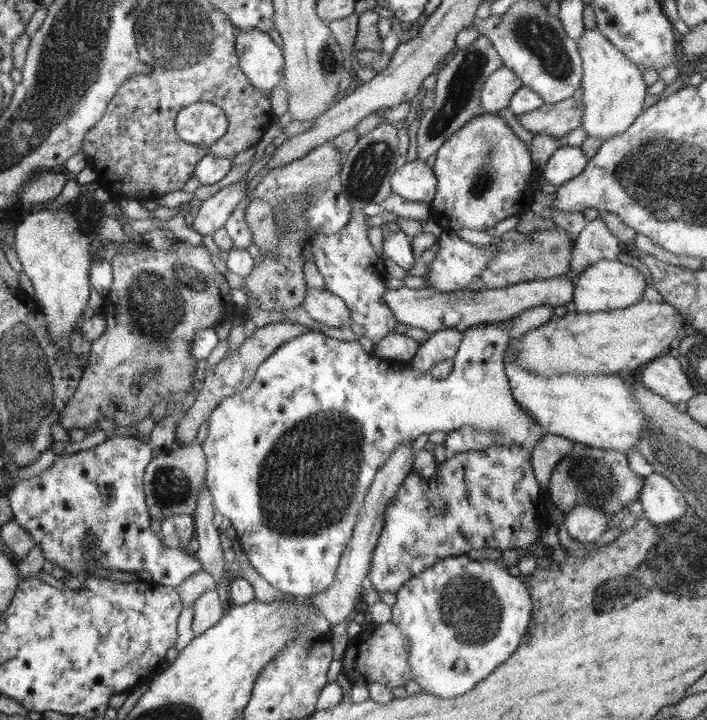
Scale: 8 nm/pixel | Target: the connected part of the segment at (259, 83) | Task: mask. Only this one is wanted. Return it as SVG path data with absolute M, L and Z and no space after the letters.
M236 30L235 51L239 65L248 80L266 96L284 78L284 55L270 38L260 30Z

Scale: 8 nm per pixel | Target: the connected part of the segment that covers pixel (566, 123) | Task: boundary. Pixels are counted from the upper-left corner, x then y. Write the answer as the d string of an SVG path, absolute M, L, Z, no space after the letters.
M570 97L554 104L543 102L540 108L516 118L532 134L546 133L559 139L582 127L584 107L582 101Z

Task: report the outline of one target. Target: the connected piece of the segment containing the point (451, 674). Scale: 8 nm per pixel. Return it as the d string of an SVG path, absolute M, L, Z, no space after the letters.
M468 554L448 556L425 568L395 592L391 621L408 638L408 662L423 691L440 698L454 698L470 692L496 666L507 661L524 638L531 620L532 599L526 585L510 575L507 567L493 560L476 561Z

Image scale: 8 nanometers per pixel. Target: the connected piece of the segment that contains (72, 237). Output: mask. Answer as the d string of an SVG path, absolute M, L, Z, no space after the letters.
M50 210L27 213L21 216L21 220L15 227L15 251L23 266L24 272L30 278L38 306L42 306L42 312L49 326L49 333L58 348L66 348L70 342L68 336L73 335L75 326L81 323L82 312L88 306L90 294L89 268L90 244L88 238L80 233L78 219L73 210L53 212Z

